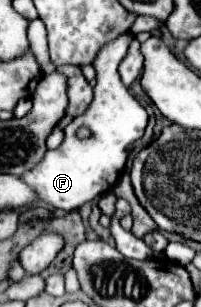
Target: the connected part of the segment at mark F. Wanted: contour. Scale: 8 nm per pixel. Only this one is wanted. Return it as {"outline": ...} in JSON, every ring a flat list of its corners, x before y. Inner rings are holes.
{"outline":[[128,32,100,48,98,56,92,62,96,70,92,104,84,114,76,116,64,128,66,138,60,144,60,148,48,150,44,160,22,176,26,184,36,188,42,202,52,204,58,210,72,212,80,208,84,202,94,200,98,194,112,190,126,166,128,146,132,146,144,134,144,128,148,124,148,114,140,106,140,102,128,92,128,88,122,84,118,74,118,66,126,56,132,40,134,40,134,34],[80,128,88,128,92,136,78,138,76,134]]}

